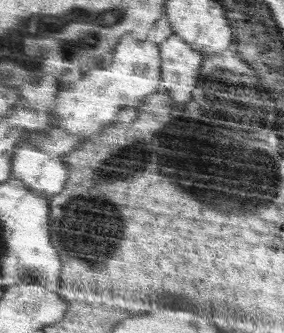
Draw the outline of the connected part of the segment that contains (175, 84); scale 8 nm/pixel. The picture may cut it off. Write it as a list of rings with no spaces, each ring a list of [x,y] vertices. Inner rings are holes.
[[[173,34],[161,44],[164,78],[161,91],[170,91],[174,101],[190,102],[202,74],[206,56],[194,49],[182,35]]]

